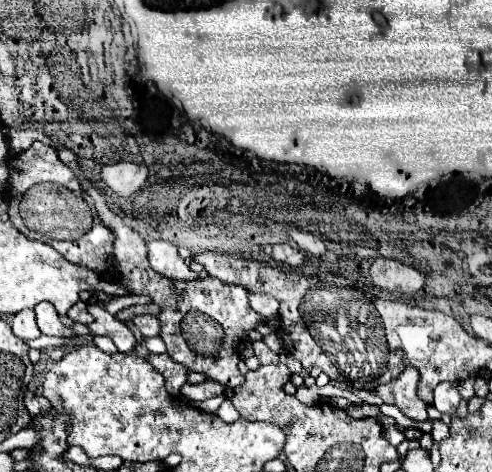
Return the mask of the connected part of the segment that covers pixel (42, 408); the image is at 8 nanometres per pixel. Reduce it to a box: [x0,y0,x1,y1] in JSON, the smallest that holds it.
[24,393,50,415]

